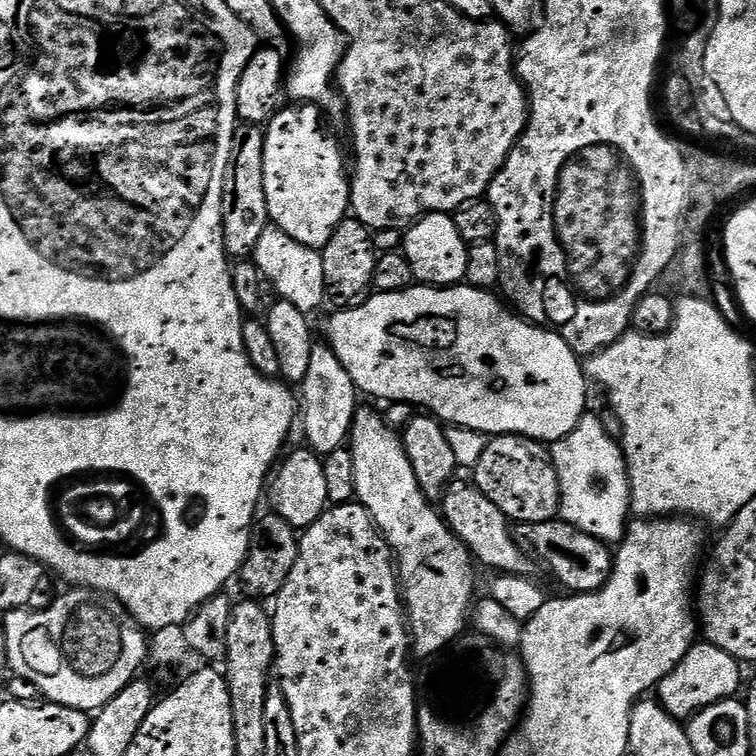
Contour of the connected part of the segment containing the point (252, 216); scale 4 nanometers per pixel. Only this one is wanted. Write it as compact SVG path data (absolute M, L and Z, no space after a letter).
M241 123L236 129L228 173L222 194L222 222L224 223L224 251L232 258L248 258L255 253L262 230L270 226L266 206L266 186L262 183L262 154L265 129L259 124Z

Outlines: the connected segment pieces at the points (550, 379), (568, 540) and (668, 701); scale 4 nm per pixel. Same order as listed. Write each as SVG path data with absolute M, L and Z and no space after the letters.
M464 282L455 286L413 286L401 292L376 292L369 296L362 306L333 311L333 316L328 320L326 343L334 350L334 354L338 354L338 362L346 366L350 378L363 395L365 392L368 396L377 396L378 399L384 400L383 402L406 402L417 409L427 410L445 425L456 425L466 430L481 432L488 438L506 435L528 436L541 442L566 438L566 434L570 434L570 430L574 430L574 426L578 426L578 422L586 415L587 408L584 407L588 404L590 381L585 365L578 359L575 350L557 332L525 320L499 295L492 295L496 294L483 288L470 288Z
M559 518L546 522L516 524L514 535L517 544L537 561L540 559L548 567L549 574L569 593L597 592L599 588L606 586L612 573L614 552L604 541L570 526Z
M697 642L692 649L662 678L654 692L661 706L678 721L684 722L702 711L706 706L714 706L723 700L733 699L740 688L741 661L735 660L726 650L718 650L718 646L707 642Z

